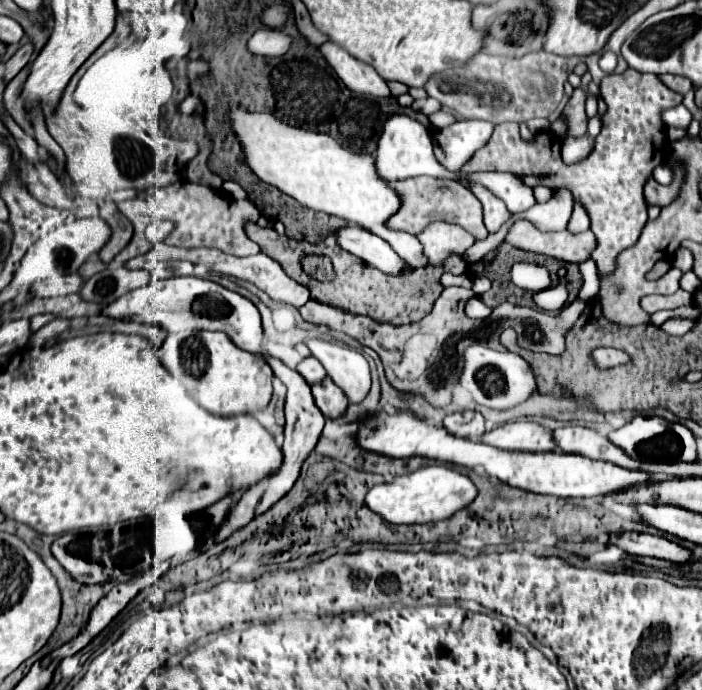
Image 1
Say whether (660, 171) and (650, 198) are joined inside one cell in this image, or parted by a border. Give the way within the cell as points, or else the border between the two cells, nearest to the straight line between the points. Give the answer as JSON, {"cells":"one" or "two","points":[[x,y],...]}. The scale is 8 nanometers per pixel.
{"cells":"two","points":[[652,177],[656,180],[656,183],[659,183],[660,185],[669,185],[673,181],[674,173],[672,172],[672,169],[668,164]]}

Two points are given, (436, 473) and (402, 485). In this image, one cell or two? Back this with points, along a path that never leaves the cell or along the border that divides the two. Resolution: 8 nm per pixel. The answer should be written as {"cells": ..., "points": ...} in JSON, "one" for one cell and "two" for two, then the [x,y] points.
{"cells":"one","points":[[419,484]]}

